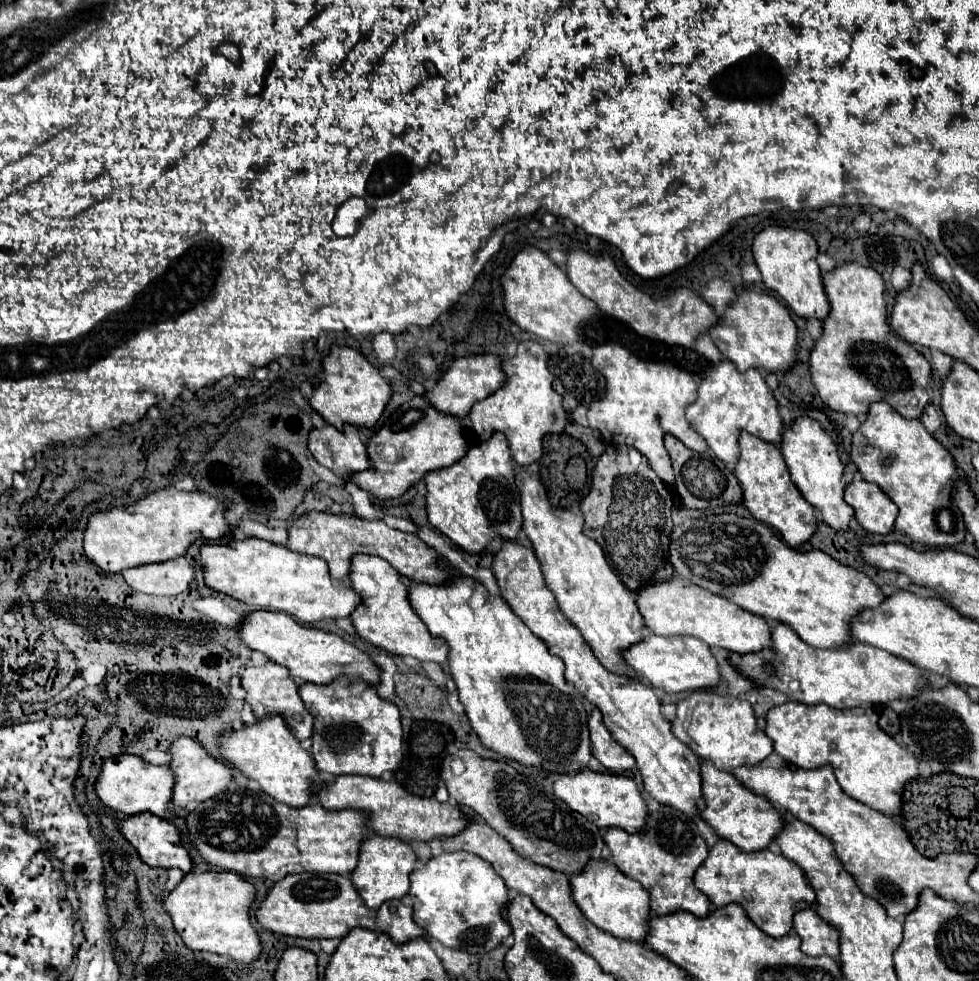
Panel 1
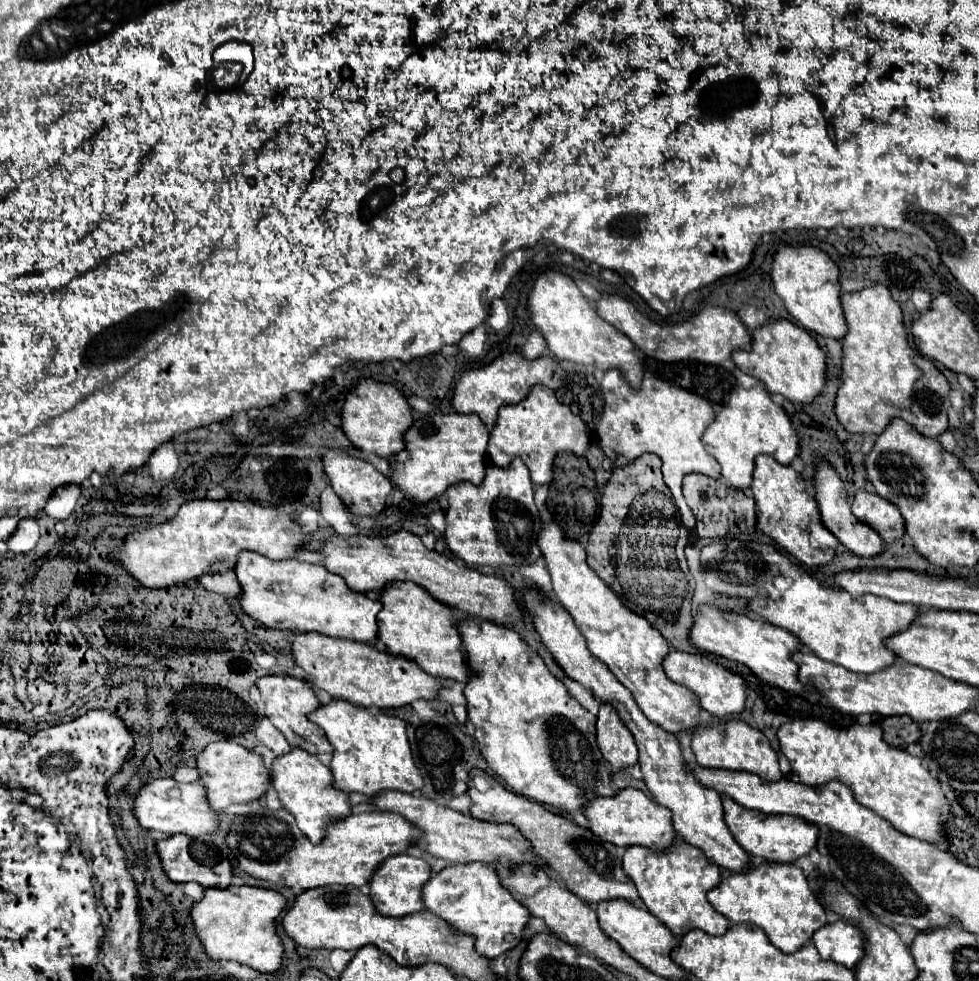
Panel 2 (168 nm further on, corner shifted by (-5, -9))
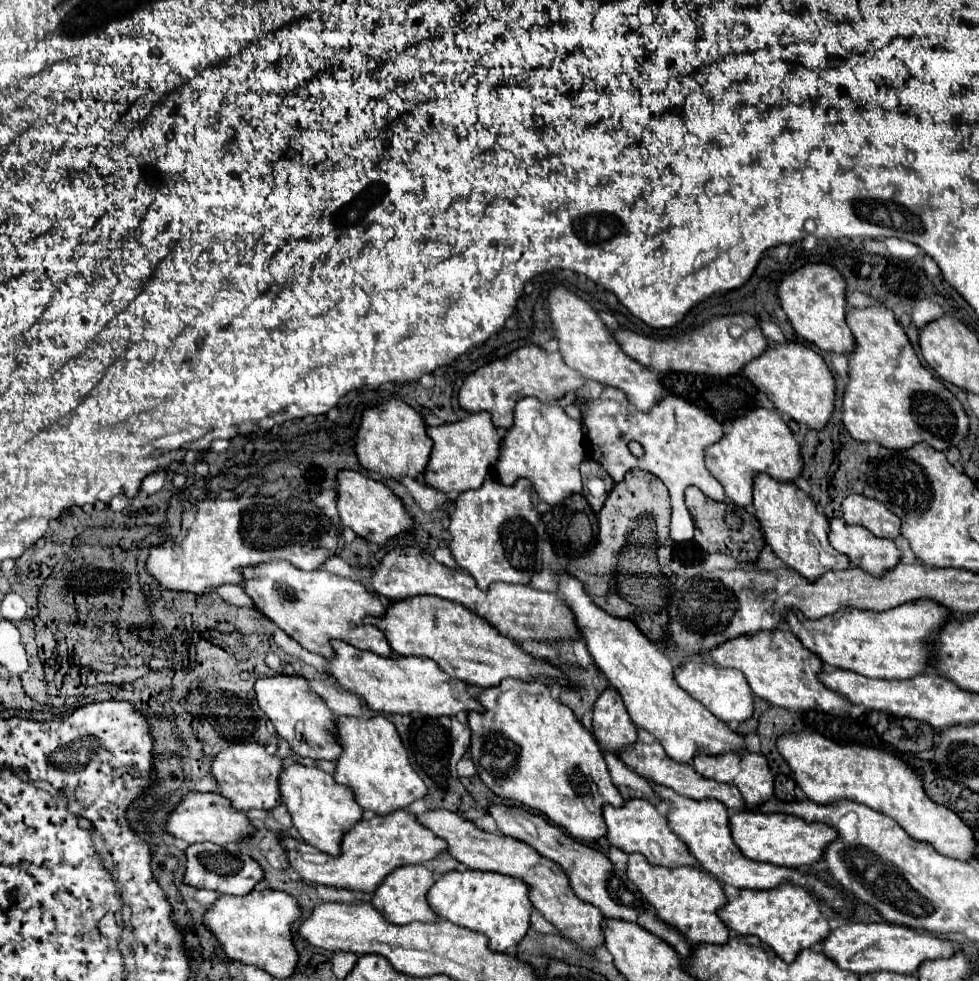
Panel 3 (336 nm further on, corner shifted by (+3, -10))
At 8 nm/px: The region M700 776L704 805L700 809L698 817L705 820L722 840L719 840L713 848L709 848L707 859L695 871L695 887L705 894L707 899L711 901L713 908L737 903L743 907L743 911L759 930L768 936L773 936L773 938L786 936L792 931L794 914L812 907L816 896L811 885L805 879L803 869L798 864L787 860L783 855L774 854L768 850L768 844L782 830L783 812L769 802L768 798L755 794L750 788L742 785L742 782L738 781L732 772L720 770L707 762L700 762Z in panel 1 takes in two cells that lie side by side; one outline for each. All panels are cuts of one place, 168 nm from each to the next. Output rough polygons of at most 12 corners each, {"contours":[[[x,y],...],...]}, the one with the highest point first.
{"contours":[[[700,762],[698,817],[744,852],[768,848],[781,809]],[[709,848],[694,883],[737,903],[773,938],[816,897],[803,869],[768,848]]]}

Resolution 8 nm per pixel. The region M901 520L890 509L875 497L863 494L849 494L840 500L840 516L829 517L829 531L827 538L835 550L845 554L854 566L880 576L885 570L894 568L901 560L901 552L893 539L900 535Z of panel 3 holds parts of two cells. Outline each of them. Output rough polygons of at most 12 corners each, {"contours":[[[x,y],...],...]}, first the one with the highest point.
{"contours":[[[849,494],[840,517],[878,538],[895,539],[901,520],[875,497]],[[829,517],[827,538],[849,562],[880,576],[901,560],[893,539]]]}

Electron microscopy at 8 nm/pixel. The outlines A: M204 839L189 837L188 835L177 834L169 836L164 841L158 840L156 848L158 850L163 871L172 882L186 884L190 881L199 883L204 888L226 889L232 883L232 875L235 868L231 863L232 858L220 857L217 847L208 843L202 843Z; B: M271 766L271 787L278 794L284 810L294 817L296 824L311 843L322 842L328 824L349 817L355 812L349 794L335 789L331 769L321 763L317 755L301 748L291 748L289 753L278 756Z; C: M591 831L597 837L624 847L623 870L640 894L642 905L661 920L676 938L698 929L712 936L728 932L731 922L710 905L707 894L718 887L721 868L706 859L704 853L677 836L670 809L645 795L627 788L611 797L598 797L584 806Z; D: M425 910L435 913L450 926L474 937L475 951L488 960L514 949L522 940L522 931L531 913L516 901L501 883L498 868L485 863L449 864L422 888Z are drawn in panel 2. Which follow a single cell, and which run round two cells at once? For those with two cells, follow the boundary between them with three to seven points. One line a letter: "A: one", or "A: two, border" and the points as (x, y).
A: one
B: one
C: two, border (677, 836), (666, 849), (653, 850), (640, 845), (631, 845), (625, 848)
D: one

